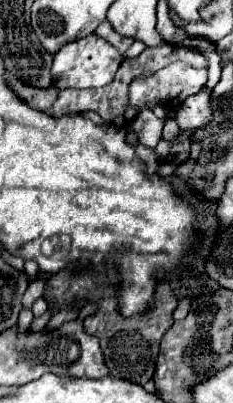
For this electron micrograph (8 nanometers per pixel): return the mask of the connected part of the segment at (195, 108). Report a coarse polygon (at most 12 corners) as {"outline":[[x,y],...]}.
{"outline":[[209,90],[177,108],[179,128],[197,130],[213,118]]}

